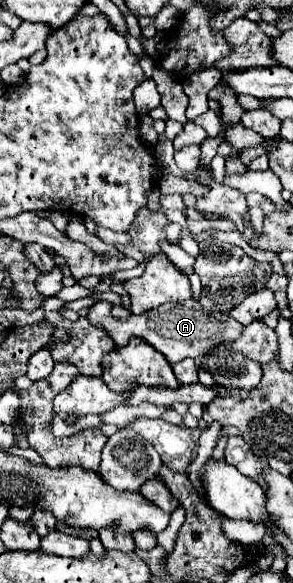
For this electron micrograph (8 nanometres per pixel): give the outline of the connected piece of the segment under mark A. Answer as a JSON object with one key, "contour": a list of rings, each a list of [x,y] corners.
{"contour":[[[186,299],[180,303],[166,303],[156,309],[150,309],[148,313],[130,315],[126,319],[114,317],[110,313],[110,303],[100,301],[100,303],[92,305],[92,309],[88,313],[88,321],[92,325],[98,325],[100,329],[104,329],[114,339],[116,347],[124,347],[124,345],[128,345],[128,341],[132,337],[140,337],[146,343],[150,343],[154,349],[158,349],[170,363],[178,363],[186,357],[202,359],[216,345],[220,345],[224,341],[236,341],[236,337],[244,329],[228,313],[206,313],[206,309],[202,309],[198,299]]]}

